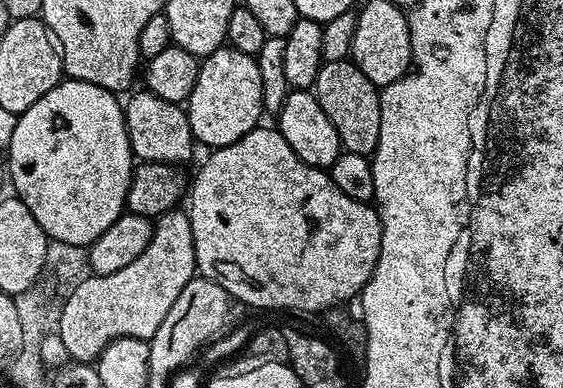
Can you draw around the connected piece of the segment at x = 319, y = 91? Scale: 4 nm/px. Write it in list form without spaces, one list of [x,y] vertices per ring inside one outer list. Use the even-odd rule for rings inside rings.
[[[349,58],[325,61],[316,73],[312,88],[320,101],[320,109],[328,113],[328,121],[336,125],[343,151],[373,156],[380,141],[380,91]]]

